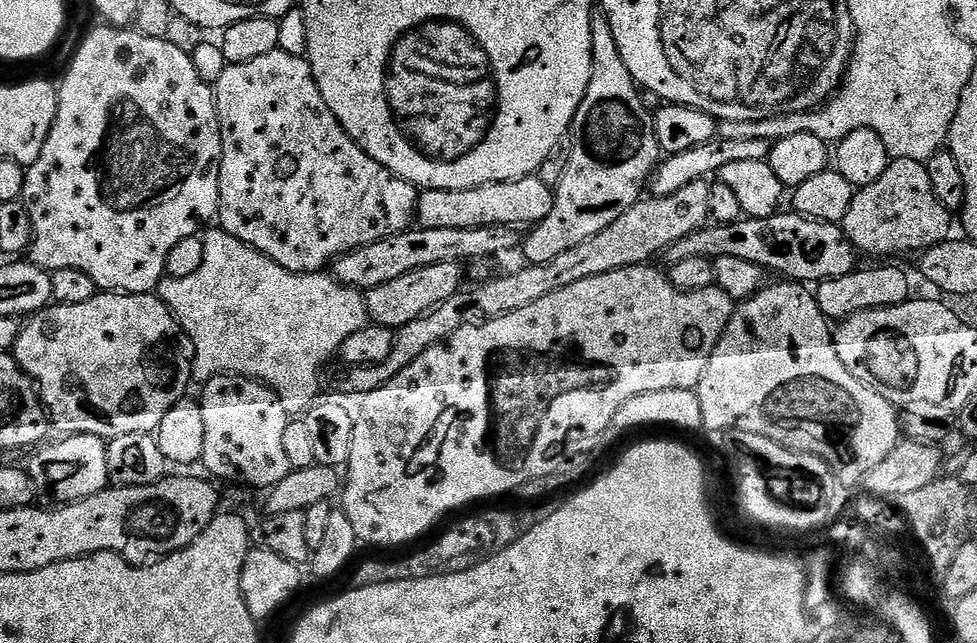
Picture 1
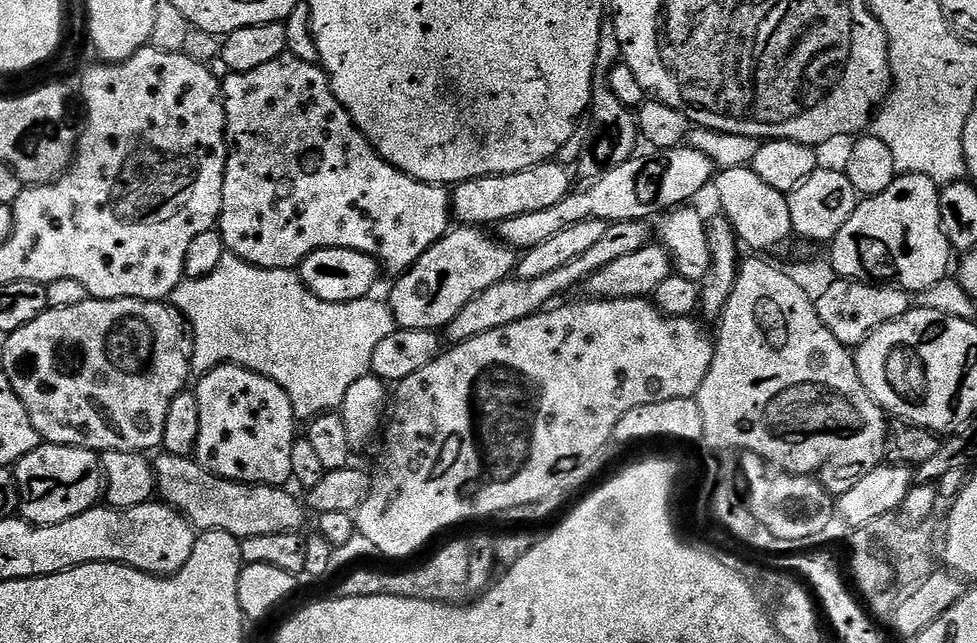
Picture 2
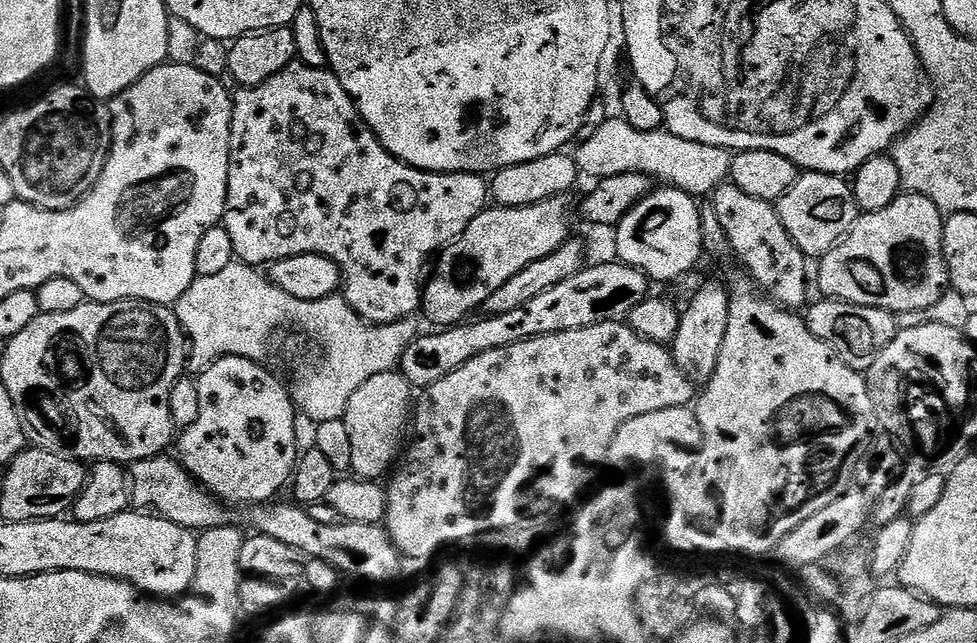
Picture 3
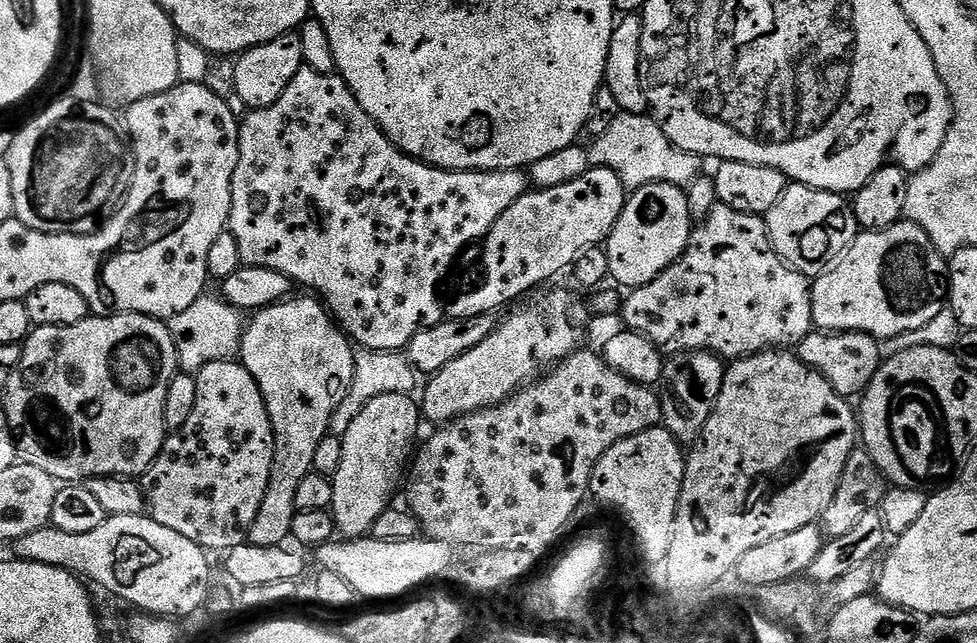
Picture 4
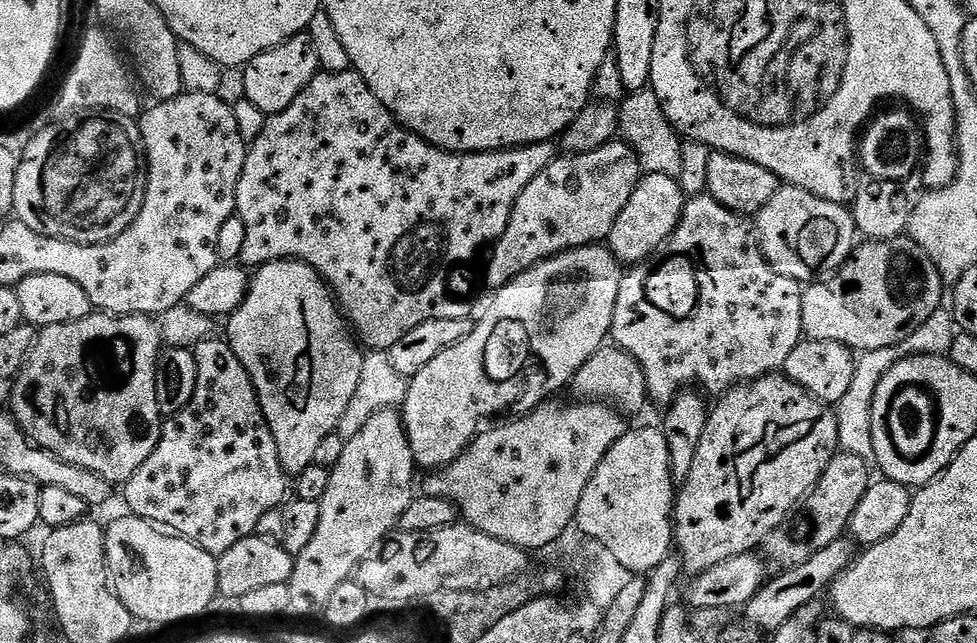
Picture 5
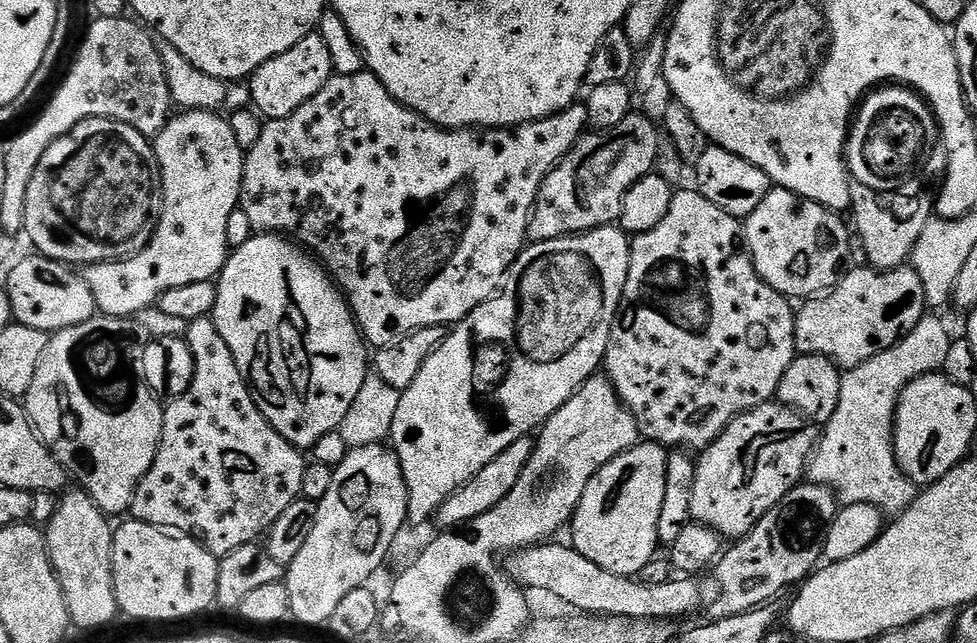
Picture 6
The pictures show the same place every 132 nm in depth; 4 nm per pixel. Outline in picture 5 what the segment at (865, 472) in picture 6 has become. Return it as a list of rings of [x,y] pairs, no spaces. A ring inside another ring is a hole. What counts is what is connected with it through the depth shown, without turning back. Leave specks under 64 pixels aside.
[[[941,310],[926,318],[910,338],[894,346],[886,346],[886,350],[870,350],[859,357],[854,372],[854,382],[842,398],[840,404],[835,405],[834,411],[838,418],[838,434],[840,435],[840,448],[850,454],[858,454],[863,460],[871,461],[874,457],[874,442],[872,441],[872,403],[874,394],[878,390],[878,382],[899,360],[908,356],[934,356],[948,354],[954,337],[954,317],[951,311]]]

